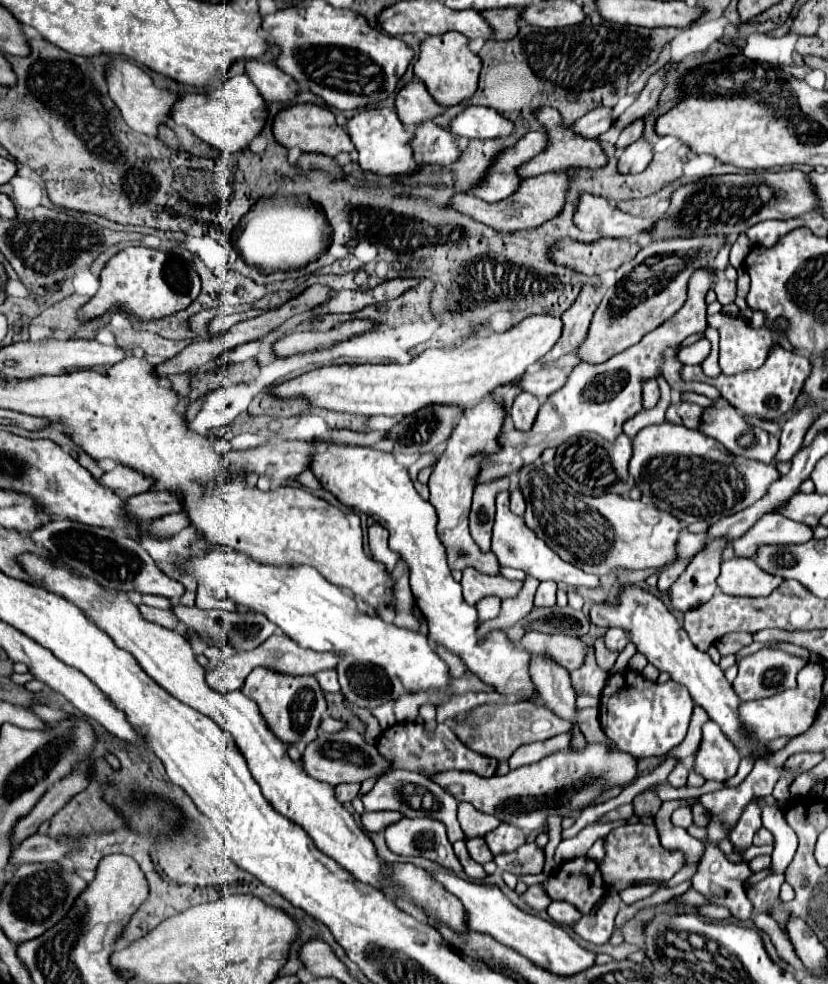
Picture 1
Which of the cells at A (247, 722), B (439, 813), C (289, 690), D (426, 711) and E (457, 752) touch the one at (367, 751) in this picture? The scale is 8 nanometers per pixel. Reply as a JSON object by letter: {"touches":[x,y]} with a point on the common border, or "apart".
{"A":{"touches":[315,778]},"B":{"touches":[385,774]},"C":{"touches":[313,740]},"D":"apart","E":{"touches":[384,755]}}

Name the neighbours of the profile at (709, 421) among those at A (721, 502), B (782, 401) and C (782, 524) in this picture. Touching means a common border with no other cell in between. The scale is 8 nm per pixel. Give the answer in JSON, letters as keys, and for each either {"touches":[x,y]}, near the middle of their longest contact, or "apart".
{"A":{"touches":[729,450]},"B":{"touches":[732,405]},"C":"apart"}

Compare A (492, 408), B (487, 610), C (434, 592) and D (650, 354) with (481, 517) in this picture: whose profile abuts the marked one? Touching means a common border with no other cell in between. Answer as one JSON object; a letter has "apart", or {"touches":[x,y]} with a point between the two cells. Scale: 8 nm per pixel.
{"A":{"touches":[469,524]},"B":"apart","C":"apart","D":{"touches":[492,480]}}

